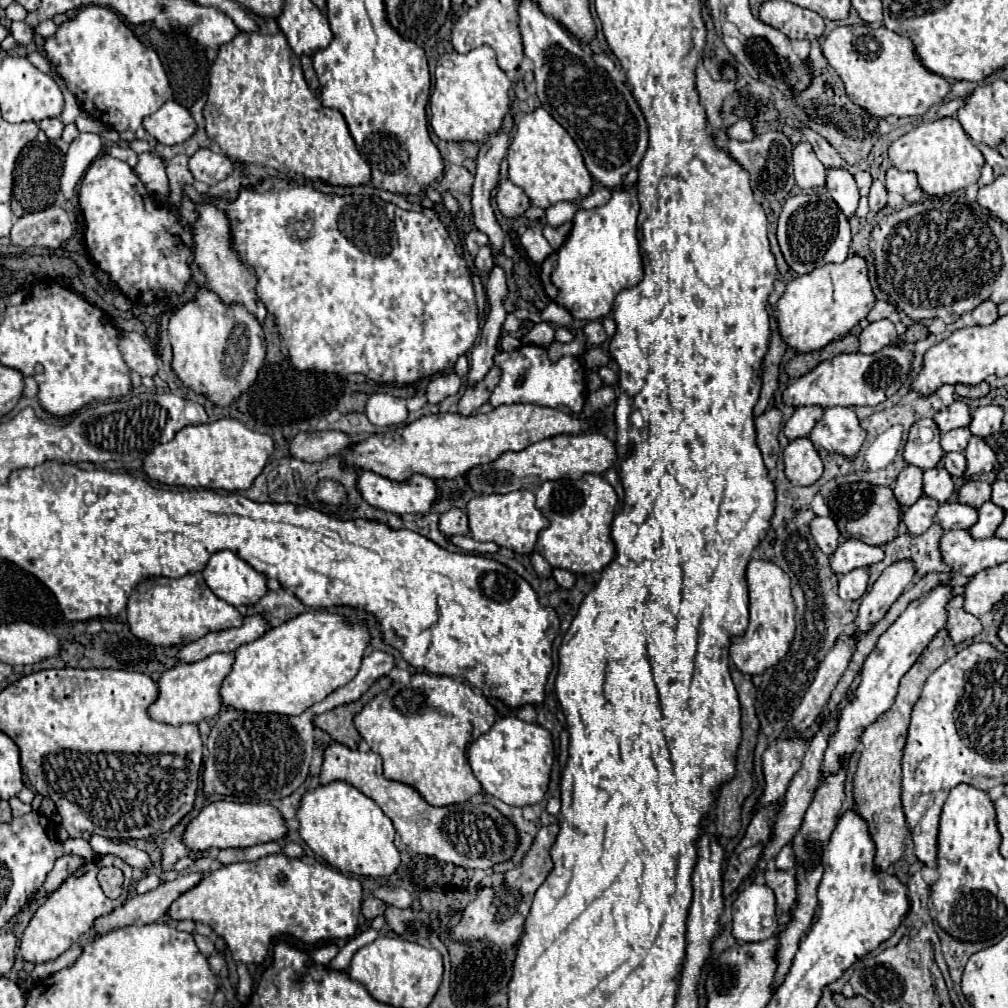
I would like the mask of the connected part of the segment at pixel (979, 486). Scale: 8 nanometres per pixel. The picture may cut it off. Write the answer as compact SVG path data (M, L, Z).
M968 480L958 492L958 502L970 504L972 508L980 508L984 502L990 500L990 494L992 494L992 486L988 482Z

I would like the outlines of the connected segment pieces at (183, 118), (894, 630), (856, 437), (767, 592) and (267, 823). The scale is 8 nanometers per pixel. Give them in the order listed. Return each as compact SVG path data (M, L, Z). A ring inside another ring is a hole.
M166 102L158 112L144 118L144 130L160 144L182 144L196 132L192 114L178 102Z
M936 586L936 588L932 588L922 598L914 600L900 614L900 618L880 636L876 648L866 658L866 662L862 666L862 672L854 680L856 682L854 700L848 702L842 708L842 714L840 714L840 720L838 720L838 728L836 728L834 736L830 738L830 742L828 742L828 750L824 754L824 770L822 770L824 776L836 772L842 766L842 758L848 758L854 752L856 744L860 742L860 736L862 736L864 728L870 726L880 714L884 714L892 706L892 700L896 696L900 678L918 660L918 656L930 644L930 640L936 636L936 632L946 626L946 618L948 618L946 604L948 604L948 600L952 600L952 586Z
M834 406L824 410L824 416L810 432L810 440L844 458L854 458L866 440L866 430L852 408Z
M750 560L746 578L750 590L750 626L742 638L732 638L730 658L740 672L756 676L766 668L778 664L788 654L796 630L796 604L790 594L788 574L776 564L768 560Z
M229 799L219 800L202 808L200 816L196 816L186 832L184 842L192 850L222 850L222 848L248 848L262 842L282 840L288 834L286 822L282 814L270 804L236 804Z

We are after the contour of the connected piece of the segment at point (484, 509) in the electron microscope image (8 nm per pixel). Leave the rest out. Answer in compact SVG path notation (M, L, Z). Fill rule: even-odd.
M530 490L476 496L468 502L468 518L470 518L470 532L474 540L496 542L498 546L510 548L518 554L532 554L538 532L548 528L548 520L534 506L534 494Z

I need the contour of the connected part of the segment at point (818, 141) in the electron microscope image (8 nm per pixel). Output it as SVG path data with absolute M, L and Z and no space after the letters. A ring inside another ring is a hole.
M804 126L804 128L800 128L800 132L804 134L804 138L812 144L812 148L814 148L814 152L816 152L816 156L818 156L818 160L826 168L832 168L832 166L842 166L843 159L840 158L840 154L832 148L832 144L828 144L828 140L824 140L816 130L812 130L812 128L808 128L808 126Z

